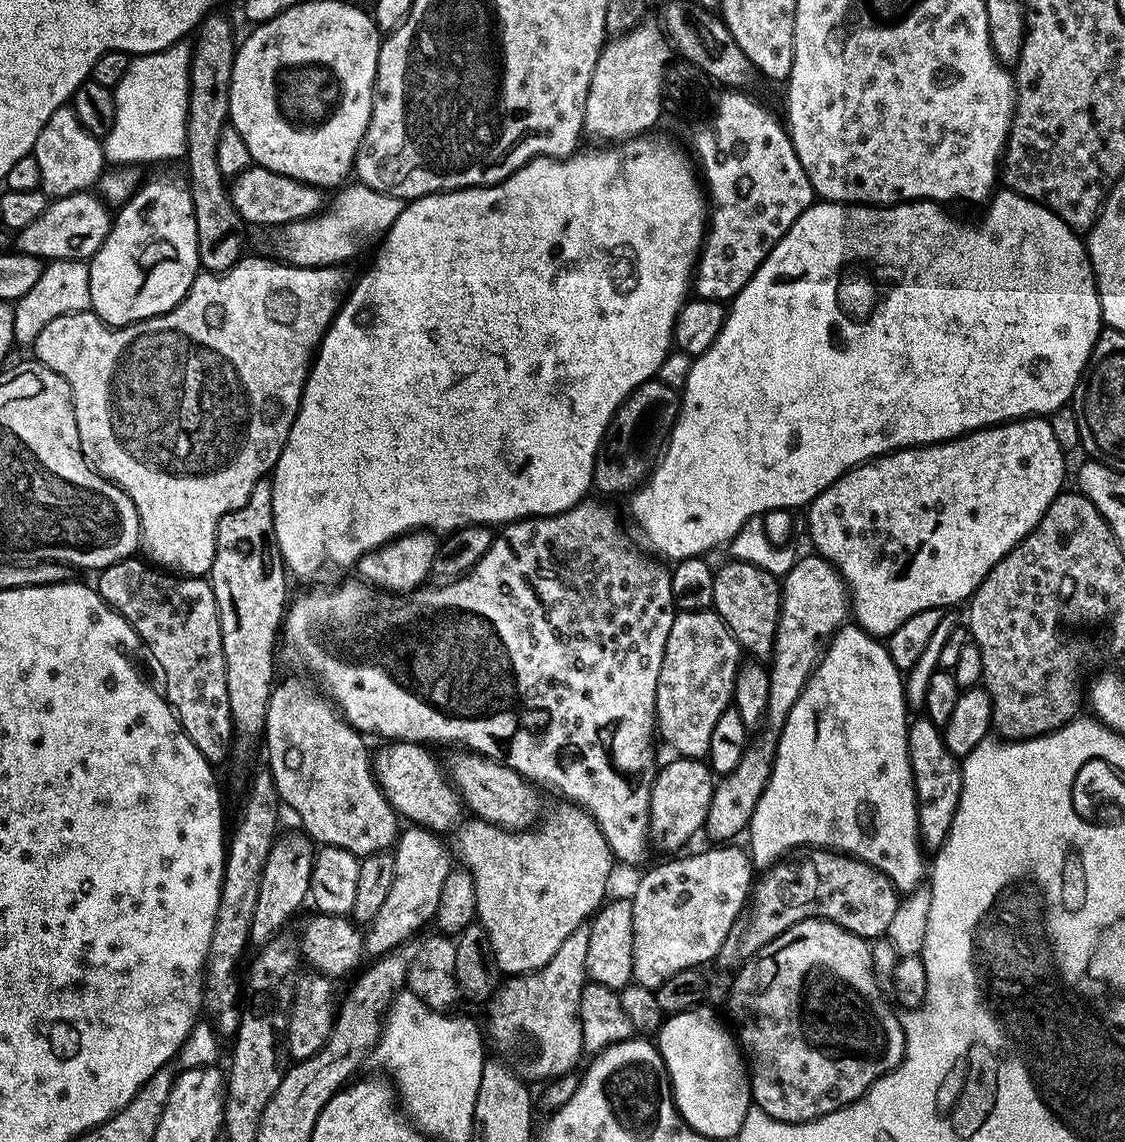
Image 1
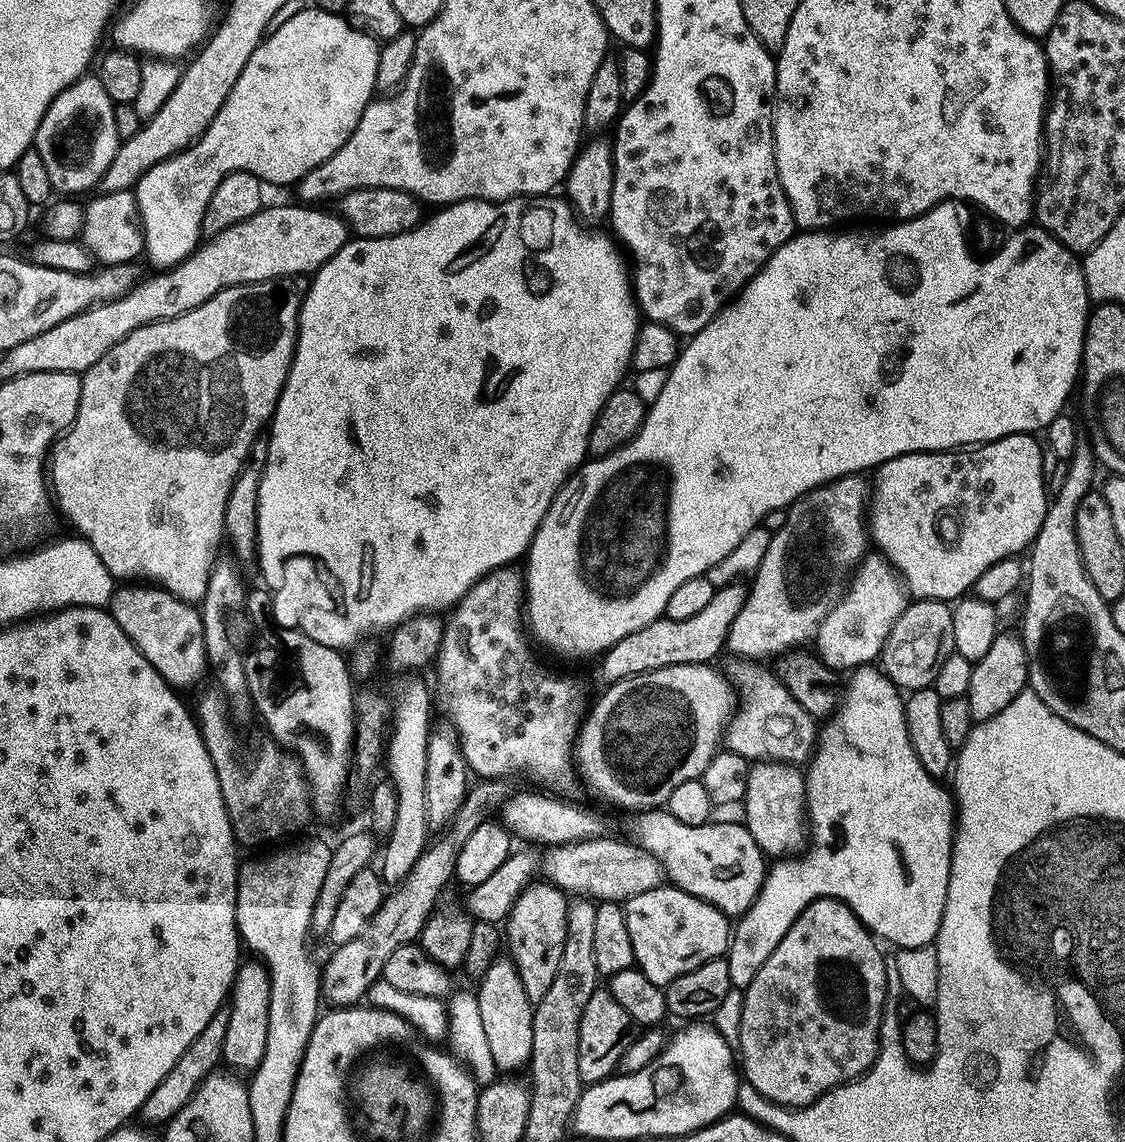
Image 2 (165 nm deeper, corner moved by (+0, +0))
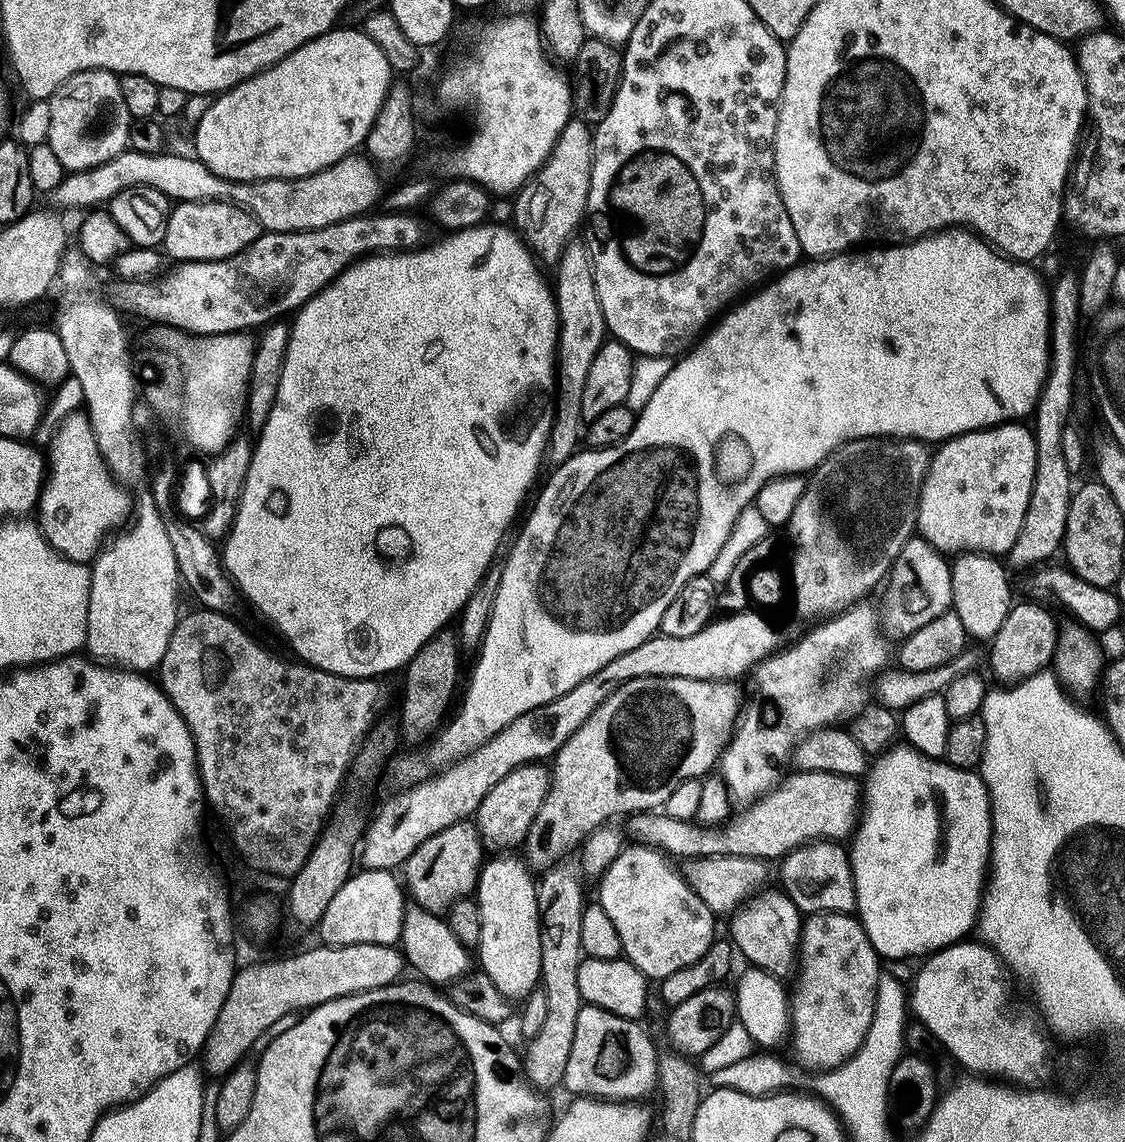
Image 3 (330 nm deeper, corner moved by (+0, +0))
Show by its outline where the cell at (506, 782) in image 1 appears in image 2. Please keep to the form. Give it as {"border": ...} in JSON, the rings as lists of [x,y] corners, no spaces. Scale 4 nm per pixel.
{"border":[[[611,834],[595,836],[592,840],[575,840],[572,844],[558,844],[547,849],[542,856],[542,872],[561,892],[573,897],[589,897],[593,901],[615,900],[623,902],[646,890],[654,890],[665,883],[664,868],[646,850],[635,843],[615,840]]]}

